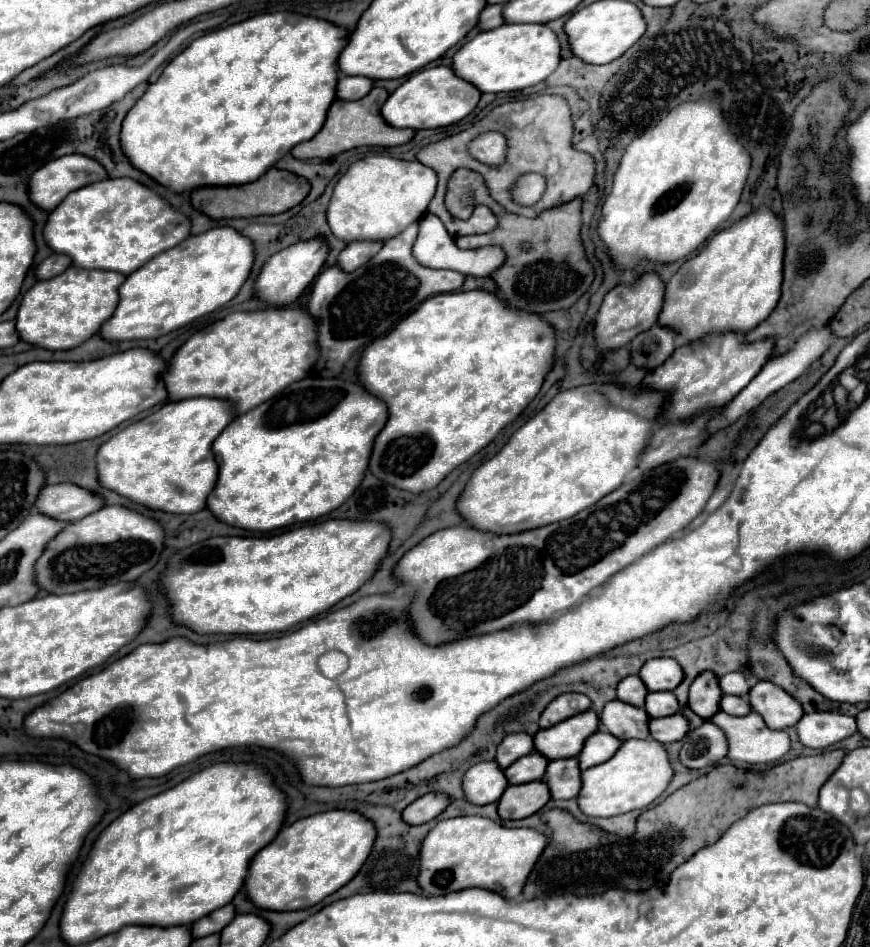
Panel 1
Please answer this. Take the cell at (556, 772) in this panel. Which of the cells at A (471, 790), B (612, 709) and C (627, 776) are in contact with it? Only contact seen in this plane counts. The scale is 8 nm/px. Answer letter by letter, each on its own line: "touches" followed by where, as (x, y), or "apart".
A: apart
B: apart
C: touches (580, 784)

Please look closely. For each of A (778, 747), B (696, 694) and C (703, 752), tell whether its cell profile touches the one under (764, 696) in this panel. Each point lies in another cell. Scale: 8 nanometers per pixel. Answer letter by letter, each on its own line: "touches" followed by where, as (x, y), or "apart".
A: touches (765, 723)
B: apart
C: apart

